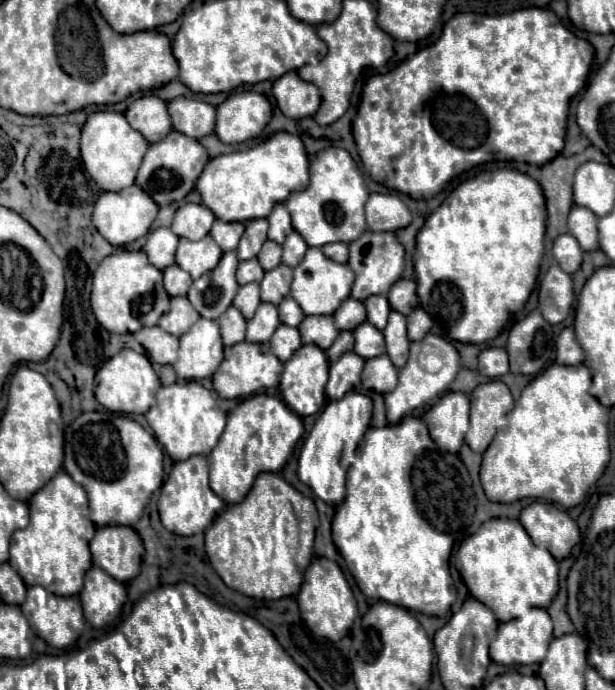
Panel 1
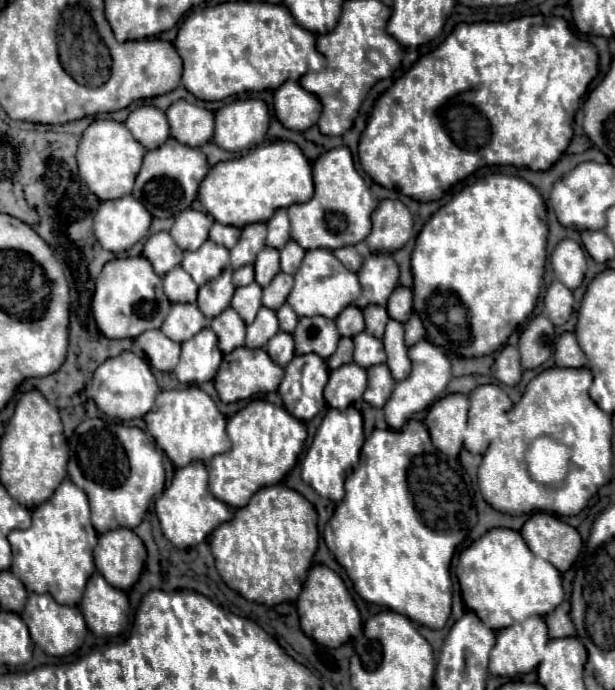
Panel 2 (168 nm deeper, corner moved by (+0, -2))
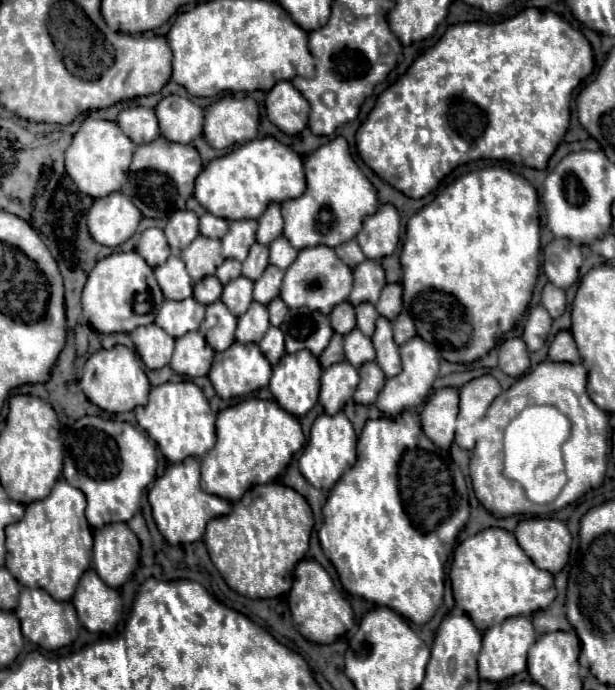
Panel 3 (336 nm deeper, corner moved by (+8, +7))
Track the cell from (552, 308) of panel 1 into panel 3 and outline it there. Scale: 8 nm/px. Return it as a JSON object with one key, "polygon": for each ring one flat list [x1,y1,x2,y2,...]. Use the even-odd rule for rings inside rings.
{"polygon":[[547,282,541,292,541,304,547,308,547,312,551,312,551,318,559,318,565,310,565,290]]}

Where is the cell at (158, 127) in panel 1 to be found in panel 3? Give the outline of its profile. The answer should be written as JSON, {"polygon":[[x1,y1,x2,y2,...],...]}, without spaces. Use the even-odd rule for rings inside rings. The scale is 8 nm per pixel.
{"polygon":[[145,106,125,108,119,112,117,124,137,146,147,144,159,136,159,124,153,108,145,108]]}

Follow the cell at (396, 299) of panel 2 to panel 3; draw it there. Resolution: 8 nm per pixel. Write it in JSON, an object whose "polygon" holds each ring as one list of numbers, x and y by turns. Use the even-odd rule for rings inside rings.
{"polygon":[[387,284,381,292,379,302,375,304,377,312,389,320,395,320,403,308,403,288,401,284]]}

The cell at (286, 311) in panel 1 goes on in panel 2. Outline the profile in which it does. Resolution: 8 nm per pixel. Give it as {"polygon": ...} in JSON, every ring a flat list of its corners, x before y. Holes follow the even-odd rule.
{"polygon":[[285,303,279,311,277,311,277,317,279,317,279,329,285,331,285,333,291,333,299,321,299,317,295,315,295,311]]}

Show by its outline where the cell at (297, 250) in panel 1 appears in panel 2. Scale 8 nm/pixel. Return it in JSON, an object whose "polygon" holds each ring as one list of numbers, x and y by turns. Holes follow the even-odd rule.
{"polygon":[[289,241,281,251,281,271,283,273,295,273,305,257,305,249,299,247,295,241]]}

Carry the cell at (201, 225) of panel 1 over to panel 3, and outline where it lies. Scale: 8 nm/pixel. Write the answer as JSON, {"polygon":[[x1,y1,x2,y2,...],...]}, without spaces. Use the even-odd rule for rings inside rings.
{"polygon":[[191,210,173,212,167,220,165,236,167,236,169,246,175,252,187,248,187,244,191,244,191,240,195,240,195,236,199,236,199,218,197,218,197,214,191,212]]}

